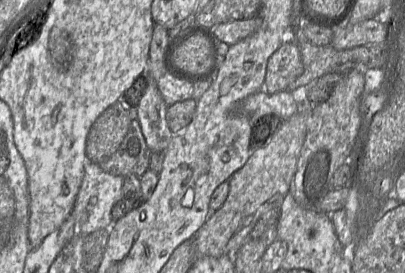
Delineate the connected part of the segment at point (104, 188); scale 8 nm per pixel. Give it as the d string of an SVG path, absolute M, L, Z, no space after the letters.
M86 158L84 177L73 207L76 227L79 228L77 235L79 235L80 238L90 239L98 230L110 225L112 222L112 207L123 198L123 180L124 177L109 174L102 169L101 165Z

